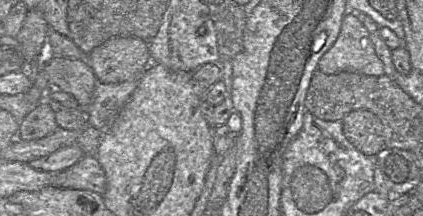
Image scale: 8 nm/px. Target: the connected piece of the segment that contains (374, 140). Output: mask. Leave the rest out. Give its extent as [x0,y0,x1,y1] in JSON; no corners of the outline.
[341,109,384,157]

